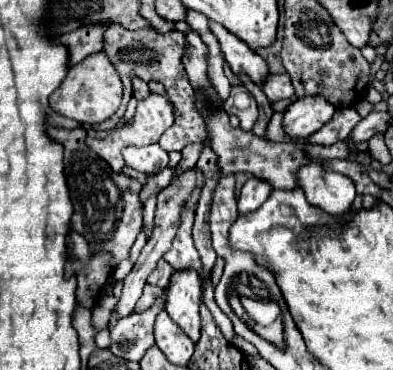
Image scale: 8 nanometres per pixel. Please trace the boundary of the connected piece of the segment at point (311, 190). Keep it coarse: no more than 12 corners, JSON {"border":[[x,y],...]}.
{"border":[[318,162],[298,182],[308,202],[342,218],[356,198],[348,176]]}

